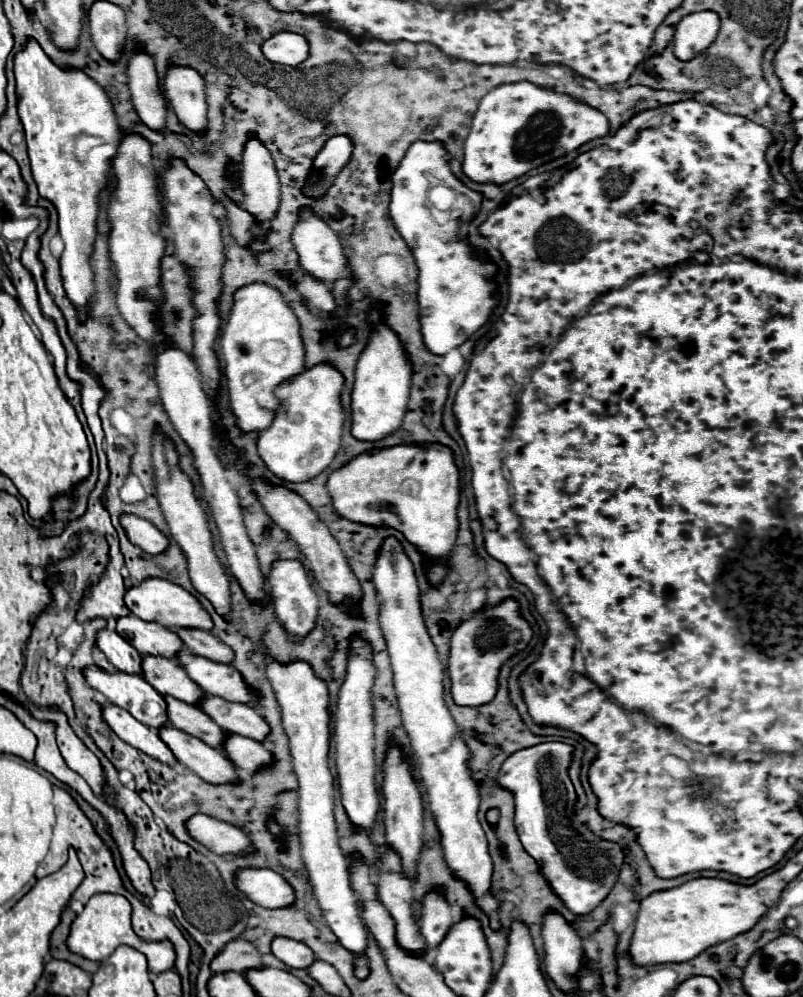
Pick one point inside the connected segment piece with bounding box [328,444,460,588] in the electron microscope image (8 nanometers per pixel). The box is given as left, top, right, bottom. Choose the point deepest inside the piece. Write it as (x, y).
(414, 489)

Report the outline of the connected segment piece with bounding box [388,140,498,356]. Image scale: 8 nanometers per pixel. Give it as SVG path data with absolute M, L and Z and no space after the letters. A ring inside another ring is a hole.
M414 142L410 146L410 150L406 152L406 156L402 158L402 162L398 164L398 168L392 174L392 192L390 192L390 218L398 230L398 234L406 240L408 248L414 254L416 266L420 270L418 274L418 306L420 306L420 328L422 328L422 338L424 344L428 348L428 352L436 354L436 356L444 356L450 350L462 346L492 314L494 306L498 304L498 294L496 294L496 284L492 282L492 276L496 274L496 268L492 264L486 264L482 260L478 260L472 254L472 248L466 244L466 234L460 230L458 224L450 222L444 226L438 226L430 214L430 208L426 206L426 196L428 196L428 178L426 176L434 176L438 178L444 186L452 188L452 190L462 190L462 194L466 198L476 198L476 204L482 202L482 196L470 188L466 188L460 180L456 180L456 176L450 172L448 160L444 158L446 150L440 142Z

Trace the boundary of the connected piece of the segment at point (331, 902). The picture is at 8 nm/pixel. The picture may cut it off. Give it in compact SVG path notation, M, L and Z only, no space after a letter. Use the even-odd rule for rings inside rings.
M266 660L268 680L276 692L278 704L282 708L284 730L290 740L290 754L294 760L294 772L300 782L300 844L302 844L302 860L310 874L310 882L320 904L326 926L336 934L338 942L352 952L354 956L354 976L358 980L366 980L370 976L366 948L368 948L368 930L358 916L358 900L350 886L350 870L348 860L344 858L338 832L334 822L334 778L328 770L328 688L326 682L320 680L310 664L292 662L280 664L276 660Z

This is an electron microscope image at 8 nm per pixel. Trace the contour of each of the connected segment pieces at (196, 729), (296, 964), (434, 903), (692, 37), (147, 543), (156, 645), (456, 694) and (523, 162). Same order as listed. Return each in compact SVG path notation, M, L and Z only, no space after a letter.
M164 696L166 700L166 714L168 714L168 722L190 734L200 738L202 742L206 742L212 748L220 750L220 744L224 742L224 730L208 716L204 716L204 712L200 712L198 706L192 704L184 704L182 700L176 700L172 696Z
M278 936L272 940L272 954L290 968L308 968L314 962L314 952L296 940Z
M430 892L424 896L424 902L420 904L420 932L426 938L428 948L436 948L448 930L456 924L456 910L450 908L450 904L444 900L442 894Z
M696 12L684 16L676 26L674 34L674 54L678 60L692 60L696 54L704 52L718 36L720 18L716 12Z
M122 514L120 516L120 526L126 532L128 540L134 546L140 546L148 554L160 554L166 550L168 540L166 536L148 520L134 516L134 514Z
M134 614L116 618L116 632L132 644L140 654L154 654L164 658L176 658L176 652L180 652L182 640L166 626L160 626L156 622L146 622L136 618Z
M506 600L500 606L482 608L470 620L462 622L450 644L450 662L448 676L452 682L450 694L458 706L480 706L488 704L498 690L498 670L500 666L518 650L524 650L532 638L528 622L516 612L518 604Z
M530 82L502 84L488 92L474 118L464 142L464 174L478 184L506 184L526 172L570 154L582 144L604 138L610 132L608 118L588 104L576 102L552 88L540 88Z

